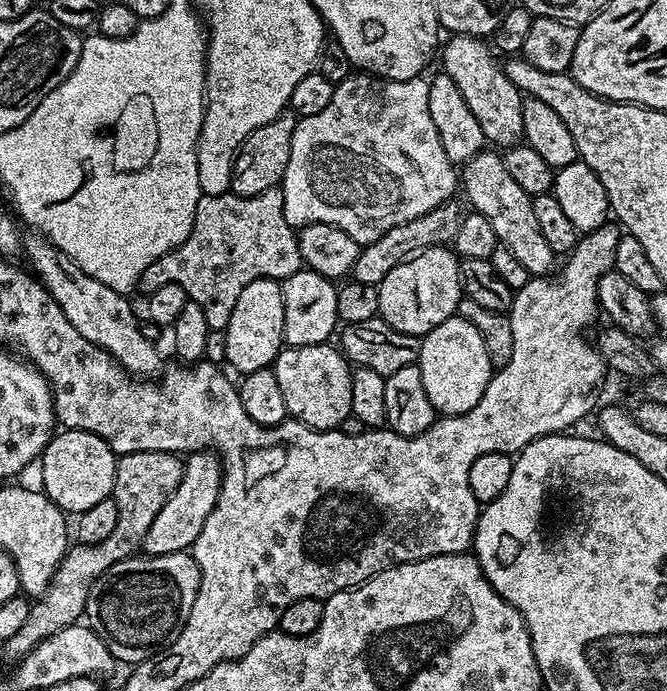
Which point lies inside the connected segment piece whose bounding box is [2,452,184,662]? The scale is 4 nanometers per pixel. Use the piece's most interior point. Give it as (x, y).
(144, 481)

